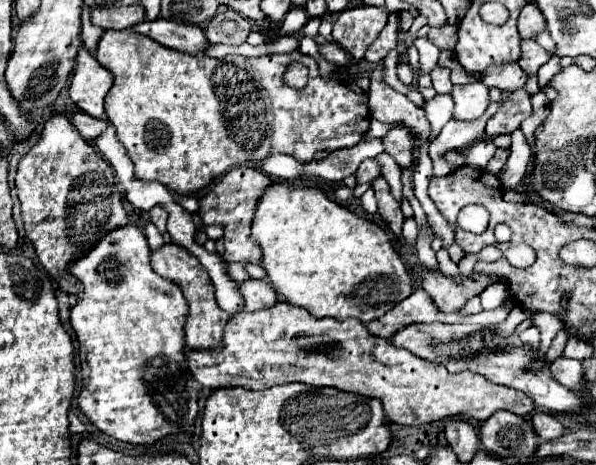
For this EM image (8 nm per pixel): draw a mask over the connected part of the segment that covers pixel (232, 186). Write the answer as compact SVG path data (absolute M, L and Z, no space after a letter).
M233 167L209 189L207 195L199 197L199 215L201 215L203 223L205 225L223 225L223 231L225 231L223 259L261 263L261 257L259 257L261 249L249 235L251 235L251 219L253 219L257 199L259 199L259 195L263 195L263 191L271 183L273 183L273 179L255 167Z

